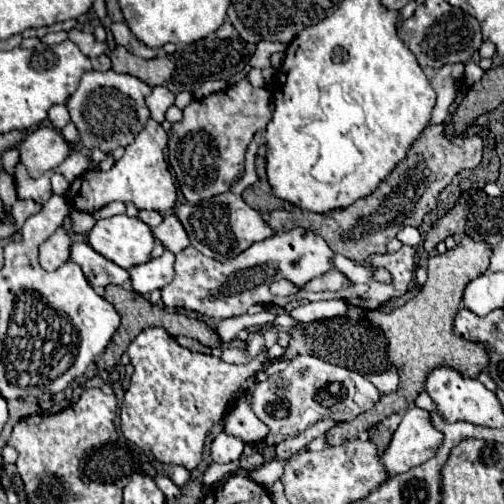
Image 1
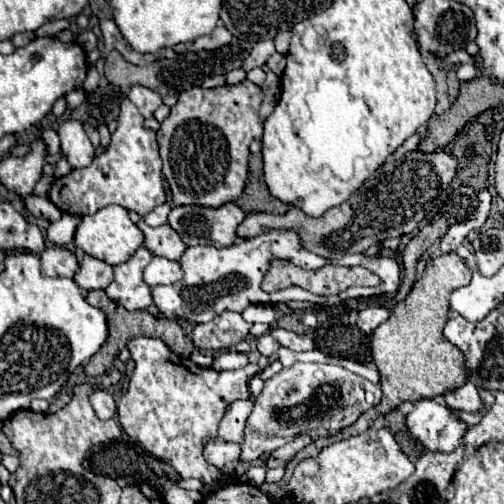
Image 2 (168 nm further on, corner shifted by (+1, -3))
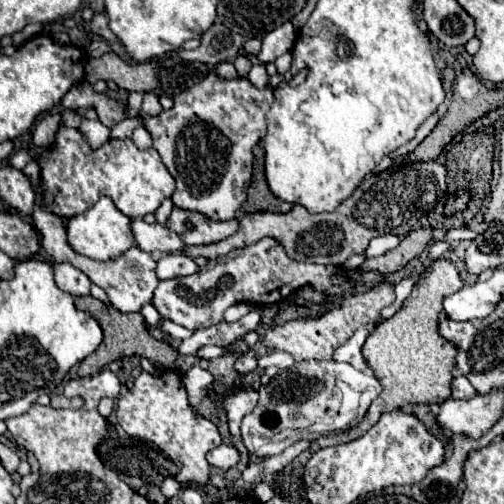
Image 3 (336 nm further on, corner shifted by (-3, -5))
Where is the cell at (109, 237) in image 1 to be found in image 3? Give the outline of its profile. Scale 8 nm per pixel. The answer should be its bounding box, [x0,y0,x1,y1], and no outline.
[68,198,136,260]

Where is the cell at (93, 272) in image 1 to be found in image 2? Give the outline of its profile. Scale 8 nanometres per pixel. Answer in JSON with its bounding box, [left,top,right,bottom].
[74,254,114,290]

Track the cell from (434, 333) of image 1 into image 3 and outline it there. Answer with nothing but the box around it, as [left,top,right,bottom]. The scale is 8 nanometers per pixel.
[274,260,464,500]

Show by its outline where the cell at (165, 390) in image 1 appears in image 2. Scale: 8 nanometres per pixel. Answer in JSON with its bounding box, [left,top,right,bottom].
[118,338,260,484]

